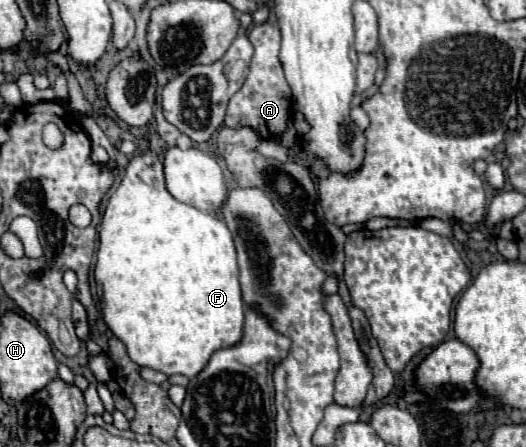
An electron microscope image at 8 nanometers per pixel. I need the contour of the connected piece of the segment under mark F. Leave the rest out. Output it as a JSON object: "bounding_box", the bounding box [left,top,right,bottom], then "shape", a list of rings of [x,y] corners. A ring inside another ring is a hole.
{"bounding_box":[94,149,244,377],"shape":[[[146,149],[140,151],[138,155],[134,155],[126,167],[126,173],[118,185],[118,189],[110,195],[102,223],[100,223],[100,245],[98,245],[98,253],[96,253],[96,266],[94,269],[94,279],[96,283],[98,304],[106,325],[112,329],[112,333],[126,345],[126,351],[130,355],[130,359],[134,363],[138,363],[140,367],[150,367],[156,371],[170,375],[186,375],[186,377],[196,377],[206,365],[208,359],[212,357],[214,351],[218,349],[226,349],[232,347],[236,343],[240,343],[242,339],[242,329],[244,329],[244,301],[242,301],[242,289],[240,289],[240,281],[238,281],[238,263],[236,263],[236,247],[234,247],[234,239],[232,233],[228,231],[226,223],[223,221],[221,209],[219,213],[204,213],[192,205],[180,203],[176,201],[168,189],[166,189],[166,181],[164,181],[164,165],[162,165],[162,155]]]}

